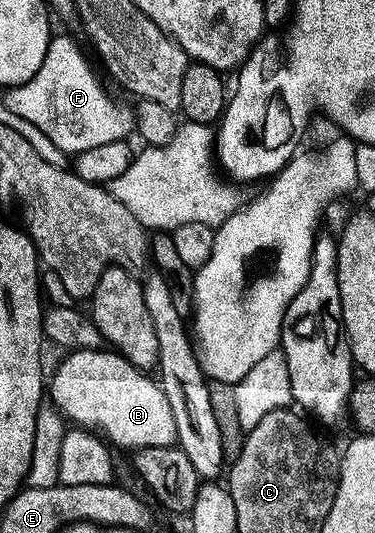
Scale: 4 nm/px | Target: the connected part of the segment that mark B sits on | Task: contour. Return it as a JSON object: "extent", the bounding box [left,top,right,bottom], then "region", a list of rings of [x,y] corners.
{"extent":[49,349,177,447],"region":[[[114,349],[72,350],[67,357],[60,361],[55,376],[49,379],[49,399],[55,402],[52,403],[54,410],[80,428],[102,432],[115,447],[169,447],[176,442],[177,421],[173,421],[173,409],[169,407],[162,387],[152,376],[151,379],[147,376],[150,374],[146,370],[133,366]]]}

